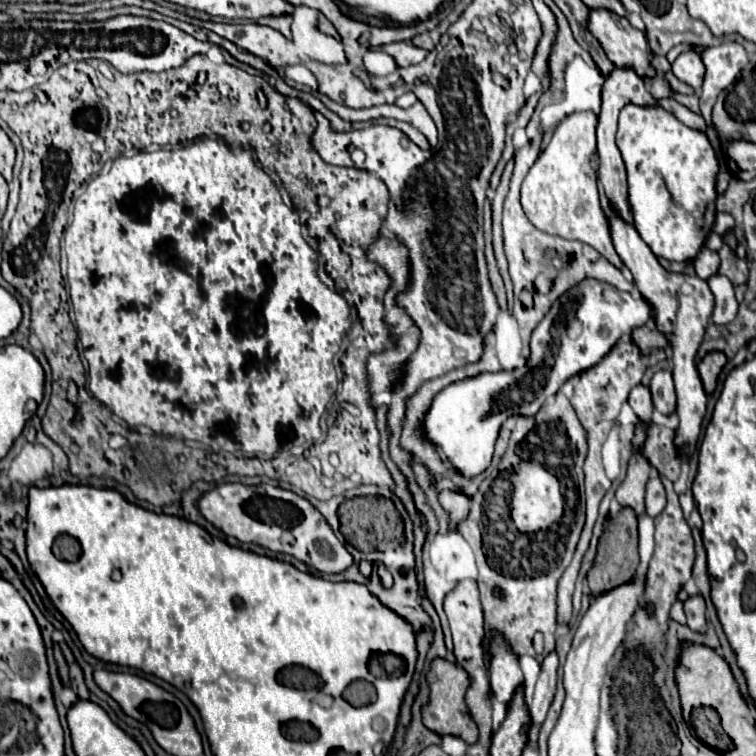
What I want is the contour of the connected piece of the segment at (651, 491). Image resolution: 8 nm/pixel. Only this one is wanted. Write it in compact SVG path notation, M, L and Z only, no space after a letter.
M662 484L660 486L652 486L648 488L648 496L646 496L646 514L650 518L656 518L666 506L666 494Z

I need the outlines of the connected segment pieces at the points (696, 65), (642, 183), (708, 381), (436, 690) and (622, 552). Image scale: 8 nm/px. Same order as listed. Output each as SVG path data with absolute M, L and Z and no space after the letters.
M684 52L684 54L680 54L672 62L672 74L680 82L692 86L698 92L700 86L702 86L702 80L704 80L704 64L702 64L702 58L696 52Z
M626 104L620 110L616 144L626 164L634 228L658 258L672 262L692 260L712 232L716 216L714 202L720 164L708 136L684 126L660 106Z
M708 352L700 360L698 372L700 372L700 378L702 378L702 384L704 384L706 394L712 394L714 392L714 388L718 384L718 374L724 368L724 364L726 364L724 352Z
M436 658L430 664L430 672L428 672L426 680L428 680L428 686L430 686L430 700L428 700L428 704L422 706L424 726L428 730L436 732L436 734L452 734L452 736L462 738L466 744L474 744L478 740L478 728L476 728L474 720L470 718L468 708L464 704L464 692L470 684L468 674L458 664Z
M624 508L618 518L608 518L604 522L604 534L598 544L598 552L594 558L594 568L588 572L588 584L594 594L610 590L618 584L632 580L638 568L638 522L632 508Z

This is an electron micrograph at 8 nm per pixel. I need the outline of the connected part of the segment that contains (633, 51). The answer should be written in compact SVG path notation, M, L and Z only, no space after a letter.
M592 8L588 14L588 30L616 66L630 66L642 78L654 74L644 32L632 28L626 18L602 8Z

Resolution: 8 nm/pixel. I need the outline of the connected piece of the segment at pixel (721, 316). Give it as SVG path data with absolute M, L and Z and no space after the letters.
M712 274L706 282L714 294L714 312L712 312L714 322L716 324L732 322L736 316L736 310L738 310L732 282L722 274Z

